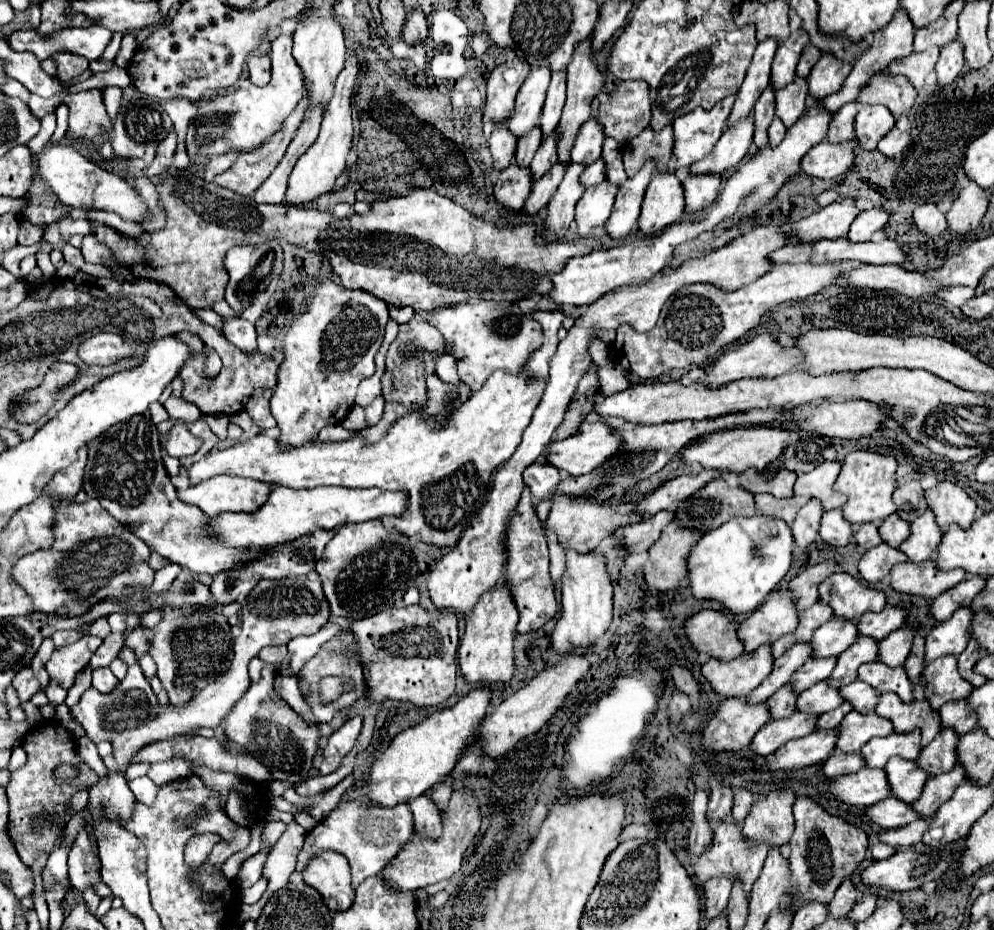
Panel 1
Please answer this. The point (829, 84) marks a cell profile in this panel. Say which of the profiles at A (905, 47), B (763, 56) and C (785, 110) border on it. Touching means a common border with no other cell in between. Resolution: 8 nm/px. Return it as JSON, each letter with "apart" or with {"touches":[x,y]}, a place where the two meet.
{"A":{"touches":[841,86]},"B":"apart","C":{"touches":[808,88]}}

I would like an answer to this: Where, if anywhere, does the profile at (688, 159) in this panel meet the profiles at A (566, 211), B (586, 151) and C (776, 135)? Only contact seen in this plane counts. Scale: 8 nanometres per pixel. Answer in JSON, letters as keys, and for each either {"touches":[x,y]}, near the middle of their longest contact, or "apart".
{"A":"apart","B":"apart","C":"apart"}

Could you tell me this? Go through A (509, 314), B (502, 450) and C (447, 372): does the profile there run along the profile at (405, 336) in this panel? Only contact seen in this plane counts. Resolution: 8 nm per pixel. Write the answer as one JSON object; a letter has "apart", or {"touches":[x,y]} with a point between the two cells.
{"A":{"touches":[436,328]},"B":{"touches":[383,434]},"C":{"touches":[433,360]}}

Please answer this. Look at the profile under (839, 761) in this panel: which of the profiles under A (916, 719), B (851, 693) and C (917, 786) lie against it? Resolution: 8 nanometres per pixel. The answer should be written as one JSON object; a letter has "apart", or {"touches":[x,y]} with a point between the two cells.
{"A":"apart","B":"apart","C":"apart"}

